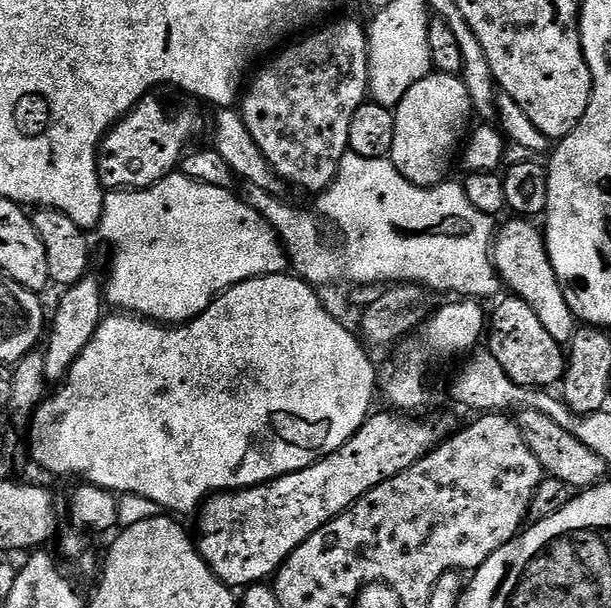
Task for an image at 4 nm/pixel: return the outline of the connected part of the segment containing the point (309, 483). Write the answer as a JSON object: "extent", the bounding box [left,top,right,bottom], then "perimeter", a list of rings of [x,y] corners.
{"extent":[195,411,455,590],"perimeter":[[[374,411],[339,450],[303,470],[253,488],[210,496],[200,509],[201,537],[195,540],[209,569],[234,590],[268,581],[272,572],[280,573],[286,558],[311,534],[346,512],[363,494],[419,462],[455,431],[449,416],[420,420],[417,414],[388,411]]]}

